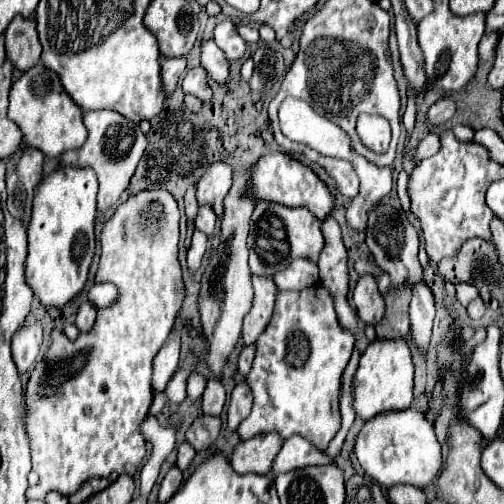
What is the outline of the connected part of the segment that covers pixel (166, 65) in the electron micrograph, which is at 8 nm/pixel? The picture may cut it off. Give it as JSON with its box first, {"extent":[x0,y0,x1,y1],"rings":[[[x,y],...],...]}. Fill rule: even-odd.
{"extent":[161,58,185,94],"rings":[[[161,58],[161,82],[167,94],[177,86],[179,76],[185,72],[185,58]]]}

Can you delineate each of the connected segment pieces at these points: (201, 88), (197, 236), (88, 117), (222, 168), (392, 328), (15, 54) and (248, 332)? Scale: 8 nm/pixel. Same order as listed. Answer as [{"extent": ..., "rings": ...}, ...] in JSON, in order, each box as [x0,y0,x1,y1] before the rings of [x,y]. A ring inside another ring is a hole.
[{"extent":[181,66,213,104],"rings":[[[195,66],[187,72],[185,80],[181,82],[181,90],[183,90],[183,94],[191,94],[191,96],[199,98],[203,104],[213,102],[213,92],[207,84],[207,72],[201,66]]]},{"extent":[187,230,209,272],"rings":[[[193,230],[193,236],[191,236],[191,246],[189,246],[189,252],[187,252],[187,266],[191,272],[199,270],[201,266],[201,258],[203,254],[207,252],[207,246],[209,246],[209,240],[203,232],[199,230]]]},{"extent":[61,110,147,212],"rings":[[[97,110],[97,112],[85,112],[83,114],[85,128],[89,132],[87,142],[79,150],[65,152],[61,156],[61,162],[67,166],[89,166],[95,170],[99,178],[99,196],[97,196],[97,210],[103,212],[109,206],[113,206],[119,196],[127,190],[129,180],[145,152],[147,140],[145,134],[139,130],[137,124],[131,124],[123,116],[111,112],[111,110]]]},{"extent":[197,162,231,219],"rings":[[[213,162],[211,168],[197,182],[199,204],[211,204],[218,219],[223,218],[223,198],[231,186],[231,166],[227,162]]]},{"extent":[375,288,411,338],"rings":[[[391,288],[385,296],[385,316],[375,326],[377,338],[403,338],[409,332],[411,288]]]},{"extent":[5,16,41,72],"rings":[[[15,16],[11,20],[11,24],[5,30],[5,50],[13,66],[23,72],[39,62],[41,44],[37,38],[37,24],[33,16]]]},{"extent":[243,276,277,344],"rings":[[[257,276],[253,278],[253,306],[249,314],[245,316],[243,322],[243,340],[245,344],[255,344],[261,332],[267,328],[271,314],[273,314],[273,304],[277,298],[277,286],[273,280],[259,280]]]}]

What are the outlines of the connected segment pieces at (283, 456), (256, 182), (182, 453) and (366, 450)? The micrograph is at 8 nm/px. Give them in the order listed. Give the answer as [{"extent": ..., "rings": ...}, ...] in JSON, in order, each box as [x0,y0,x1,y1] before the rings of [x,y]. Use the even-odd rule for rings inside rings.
[{"extent":[271,436,333,474],"rings":[[[291,436],[285,440],[279,456],[275,458],[271,472],[279,474],[279,472],[305,468],[305,466],[327,466],[327,464],[333,464],[333,460],[325,452],[319,452],[303,436]]]},{"extent":[251,154,335,222],"rings":[[[267,154],[261,156],[255,166],[251,166],[251,186],[259,200],[279,202],[283,206],[305,206],[309,208],[321,222],[325,222],[335,208],[335,196],[327,188],[327,184],[305,164],[297,162],[287,154]]]},{"extent":[177,442,195,470],"rings":[[[183,442],[183,444],[179,446],[179,450],[177,450],[177,466],[179,466],[181,470],[185,470],[185,468],[191,464],[193,456],[195,456],[195,450],[191,448],[191,444],[189,444],[189,442]]]},{"extent":[355,408,441,488],"rings":[[[407,408],[403,412],[383,412],[363,424],[355,440],[355,454],[363,470],[381,486],[393,488],[397,484],[411,484],[425,488],[441,470],[441,446],[435,438],[433,426],[427,424],[421,410]]]}]

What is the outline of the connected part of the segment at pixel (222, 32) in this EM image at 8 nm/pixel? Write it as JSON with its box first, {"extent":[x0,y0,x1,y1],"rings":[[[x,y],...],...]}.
{"extent":[215,18,247,62],"rings":[[[229,18],[215,26],[215,42],[223,50],[223,54],[229,62],[241,60],[245,54],[245,48],[247,48],[245,40],[237,34],[237,28],[235,28],[233,20],[229,20]]]}

